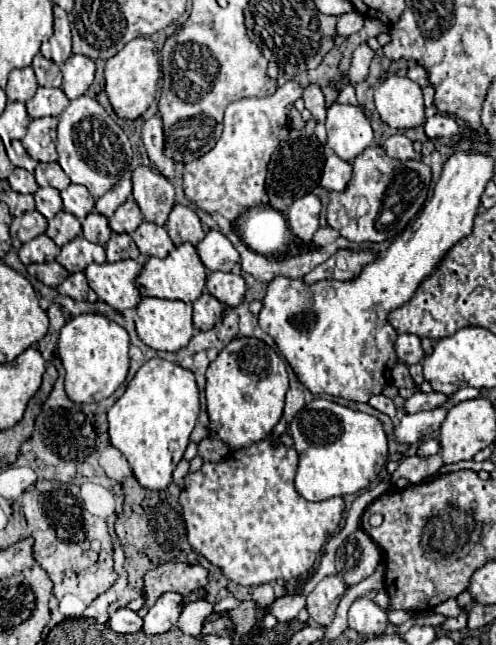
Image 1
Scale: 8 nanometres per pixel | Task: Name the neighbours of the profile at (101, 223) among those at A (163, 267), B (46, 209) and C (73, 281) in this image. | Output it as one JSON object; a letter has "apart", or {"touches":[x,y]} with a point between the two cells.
{"A":"apart","B":"apart","C":"apart"}

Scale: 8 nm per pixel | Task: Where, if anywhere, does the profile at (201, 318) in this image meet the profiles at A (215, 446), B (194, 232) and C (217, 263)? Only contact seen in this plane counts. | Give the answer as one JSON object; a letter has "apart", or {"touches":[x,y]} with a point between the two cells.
{"A":"apart","B":"apart","C":"apart"}

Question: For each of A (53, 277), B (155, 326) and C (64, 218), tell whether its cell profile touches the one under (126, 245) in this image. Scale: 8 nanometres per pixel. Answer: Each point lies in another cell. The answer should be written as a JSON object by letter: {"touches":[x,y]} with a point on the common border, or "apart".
{"A":"apart","B":"apart","C":"apart"}

